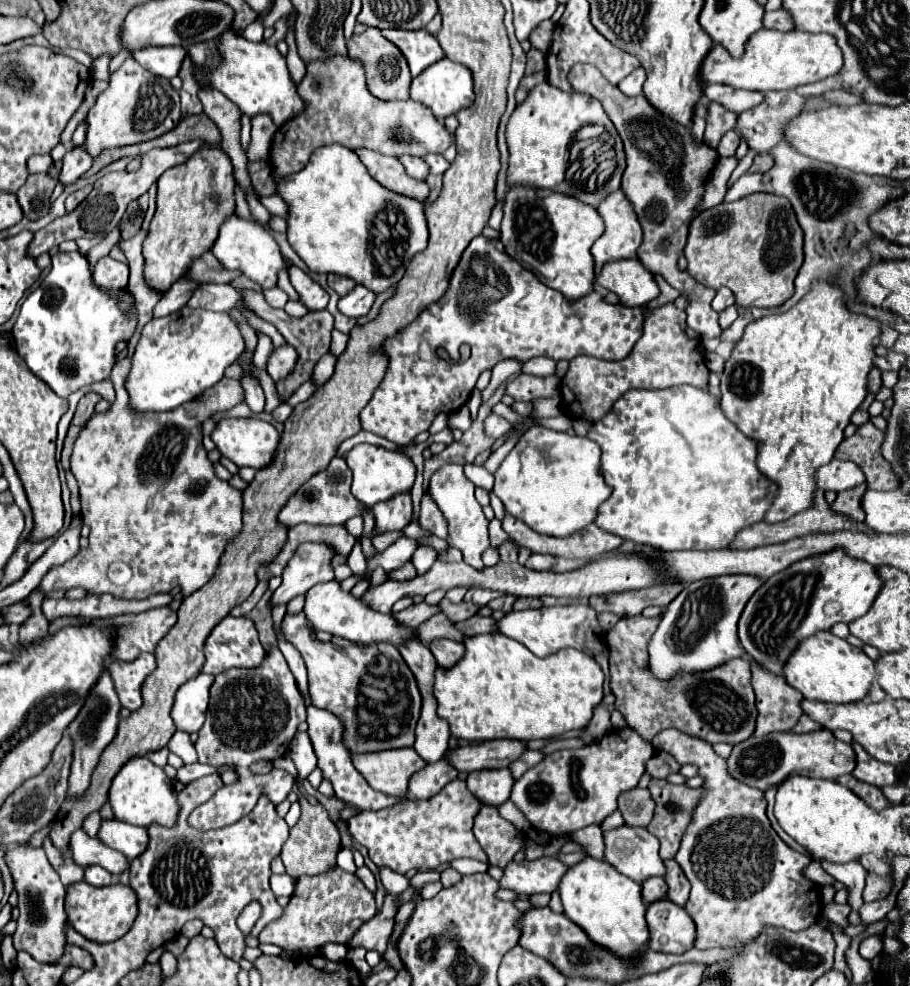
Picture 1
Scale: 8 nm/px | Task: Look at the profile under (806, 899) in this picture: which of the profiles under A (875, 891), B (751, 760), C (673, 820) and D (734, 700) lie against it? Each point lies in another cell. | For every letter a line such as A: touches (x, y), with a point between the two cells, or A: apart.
A: apart
B: touches (741, 780)
C: touches (690, 820)
D: touches (684, 733)

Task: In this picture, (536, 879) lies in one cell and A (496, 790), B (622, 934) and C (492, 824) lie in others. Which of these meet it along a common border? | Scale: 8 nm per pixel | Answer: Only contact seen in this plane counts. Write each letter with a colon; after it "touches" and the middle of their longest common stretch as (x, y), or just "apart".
A: apart
B: touches (561, 878)
C: touches (507, 863)

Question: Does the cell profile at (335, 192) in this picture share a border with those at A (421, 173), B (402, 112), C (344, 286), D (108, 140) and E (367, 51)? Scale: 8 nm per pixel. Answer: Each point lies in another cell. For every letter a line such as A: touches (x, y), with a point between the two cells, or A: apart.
A: apart
B: touches (312, 153)
C: touches (345, 276)
D: apart
E: apart

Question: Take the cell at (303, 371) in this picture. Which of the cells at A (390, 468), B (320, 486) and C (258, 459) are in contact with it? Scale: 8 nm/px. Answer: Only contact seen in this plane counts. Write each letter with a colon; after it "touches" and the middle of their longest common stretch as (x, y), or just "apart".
A: apart
B: apart
C: apart

